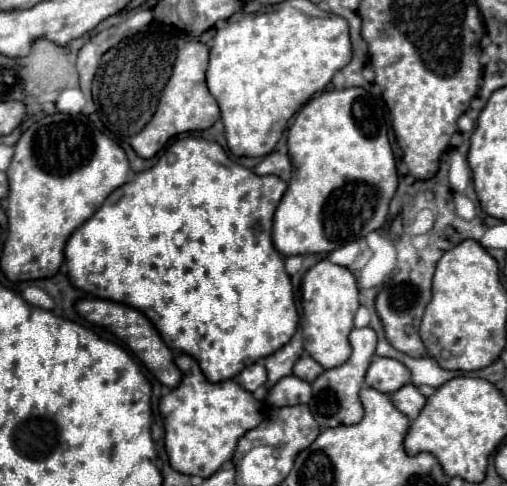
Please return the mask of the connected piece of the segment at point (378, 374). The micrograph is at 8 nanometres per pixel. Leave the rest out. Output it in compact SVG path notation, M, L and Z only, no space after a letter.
M374 356L372 364L366 372L366 384L372 386L374 390L384 392L384 394L392 394L408 382L410 382L408 368L394 358Z

